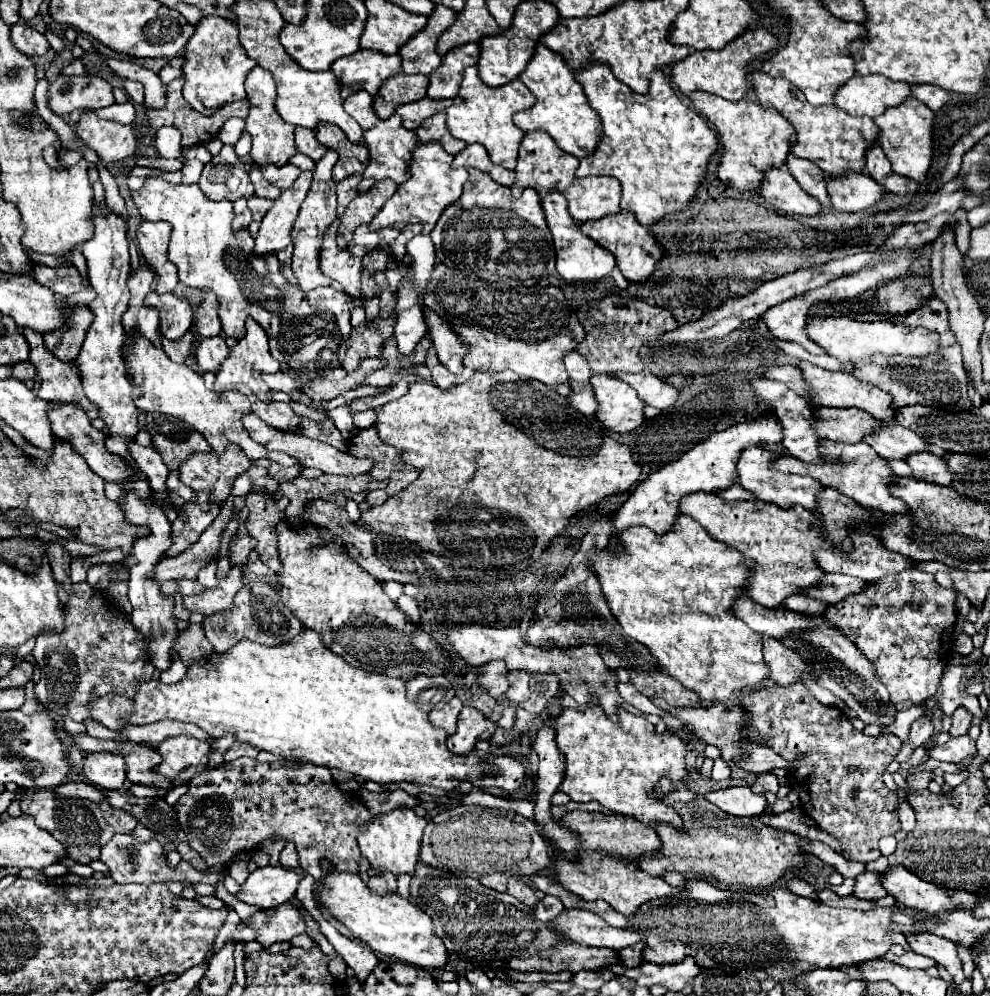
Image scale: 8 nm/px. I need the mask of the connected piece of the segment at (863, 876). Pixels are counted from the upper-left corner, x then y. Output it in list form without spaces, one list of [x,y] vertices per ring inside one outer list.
[[[867,870],[861,872],[861,874],[857,876],[853,894],[855,894],[856,897],[865,900],[876,900],[887,896],[887,892],[885,892],[885,888],[881,886],[877,874],[875,874],[875,872],[867,872]]]

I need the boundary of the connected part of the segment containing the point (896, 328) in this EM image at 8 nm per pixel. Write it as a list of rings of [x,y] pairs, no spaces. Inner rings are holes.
[[[847,316],[839,318],[815,318],[807,324],[807,336],[819,344],[827,354],[839,360],[859,360],[869,358],[875,352],[883,354],[905,354],[905,356],[927,356],[939,354],[939,336],[931,330],[907,328],[903,322],[885,320],[885,322],[859,322]]]

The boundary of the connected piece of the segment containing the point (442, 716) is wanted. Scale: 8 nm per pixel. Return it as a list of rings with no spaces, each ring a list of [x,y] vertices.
[[[453,698],[447,706],[443,706],[441,710],[431,710],[429,712],[429,722],[433,722],[433,726],[443,728],[447,734],[455,732],[455,722],[459,716],[459,710],[463,708],[459,698]]]

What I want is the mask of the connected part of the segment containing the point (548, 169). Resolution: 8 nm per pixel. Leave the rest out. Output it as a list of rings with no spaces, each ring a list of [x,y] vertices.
[[[533,130],[525,132],[525,138],[521,140],[519,146],[519,156],[517,156],[517,166],[515,166],[515,182],[513,182],[513,196],[519,198],[525,188],[535,188],[539,196],[545,196],[547,190],[559,190],[567,202],[569,202],[569,214],[577,222],[585,220],[597,220],[609,214],[617,214],[619,208],[619,198],[621,198],[621,184],[615,178],[609,176],[593,176],[593,178],[577,178],[575,170],[579,166],[579,160],[573,158],[571,154],[565,154],[559,150],[559,146],[553,142],[545,130]]]

